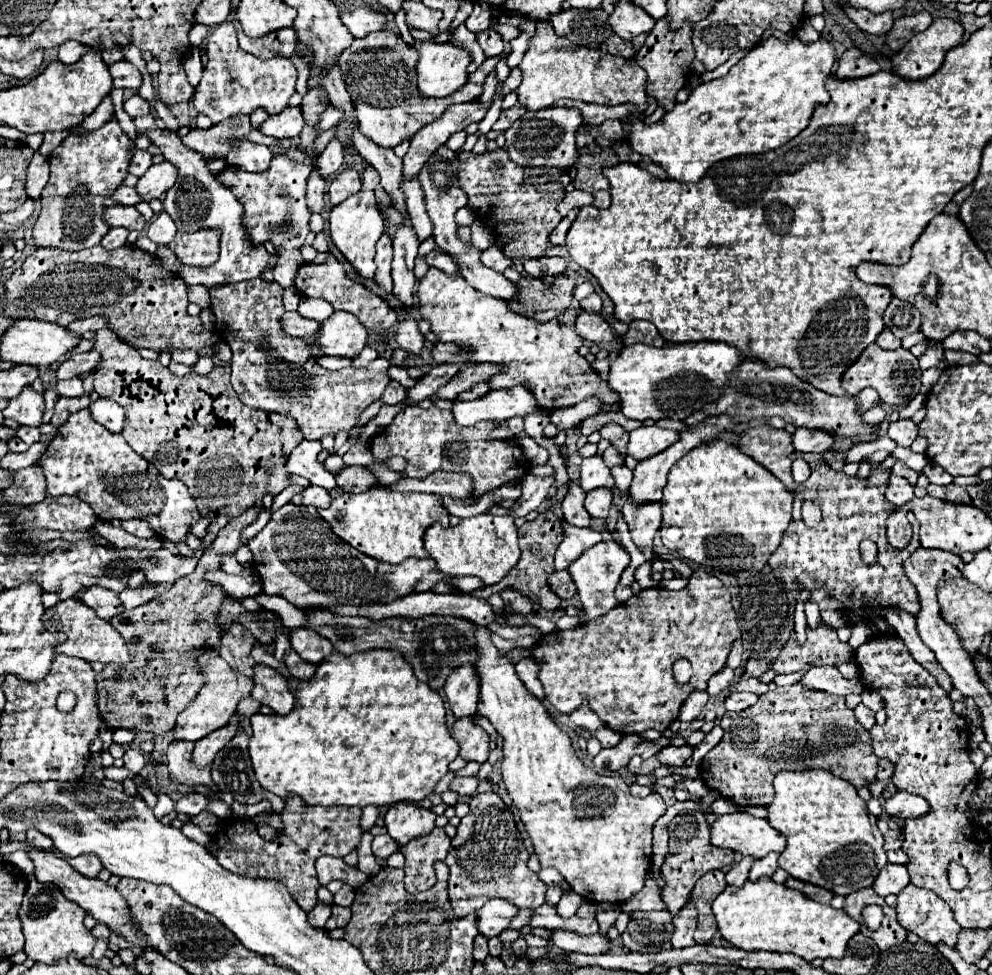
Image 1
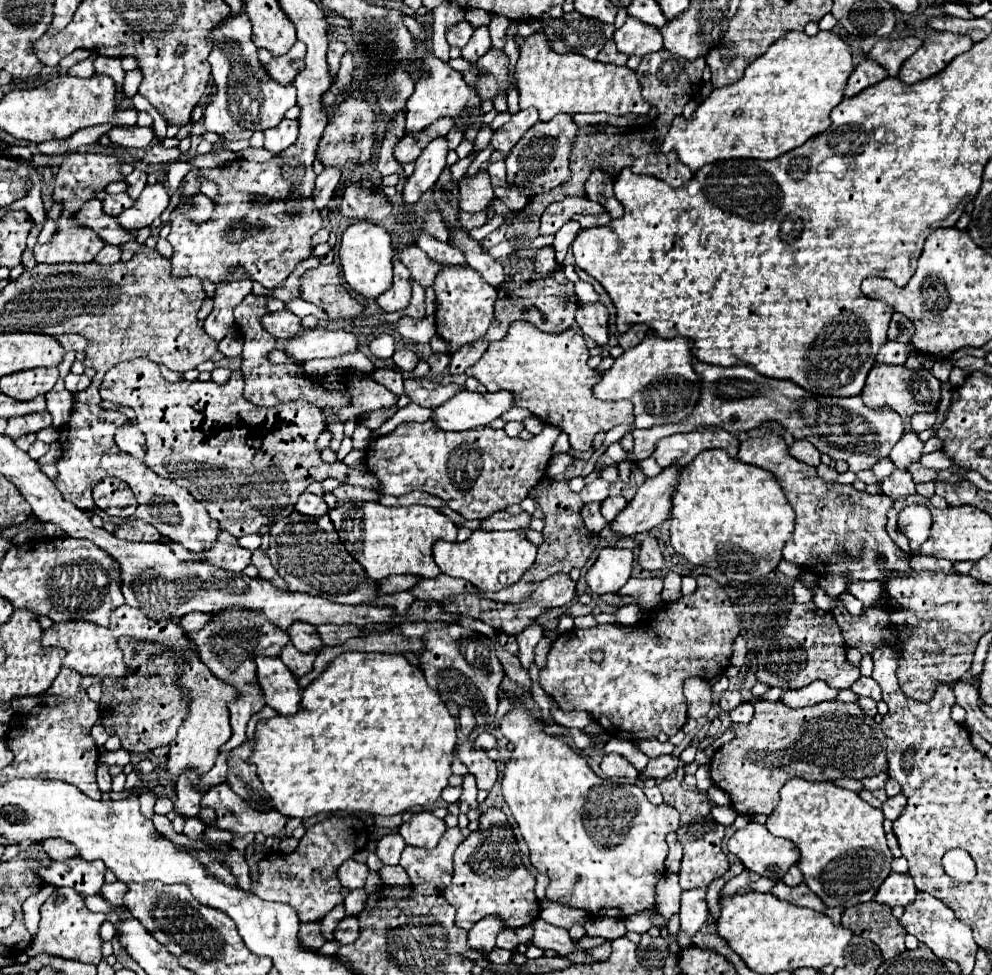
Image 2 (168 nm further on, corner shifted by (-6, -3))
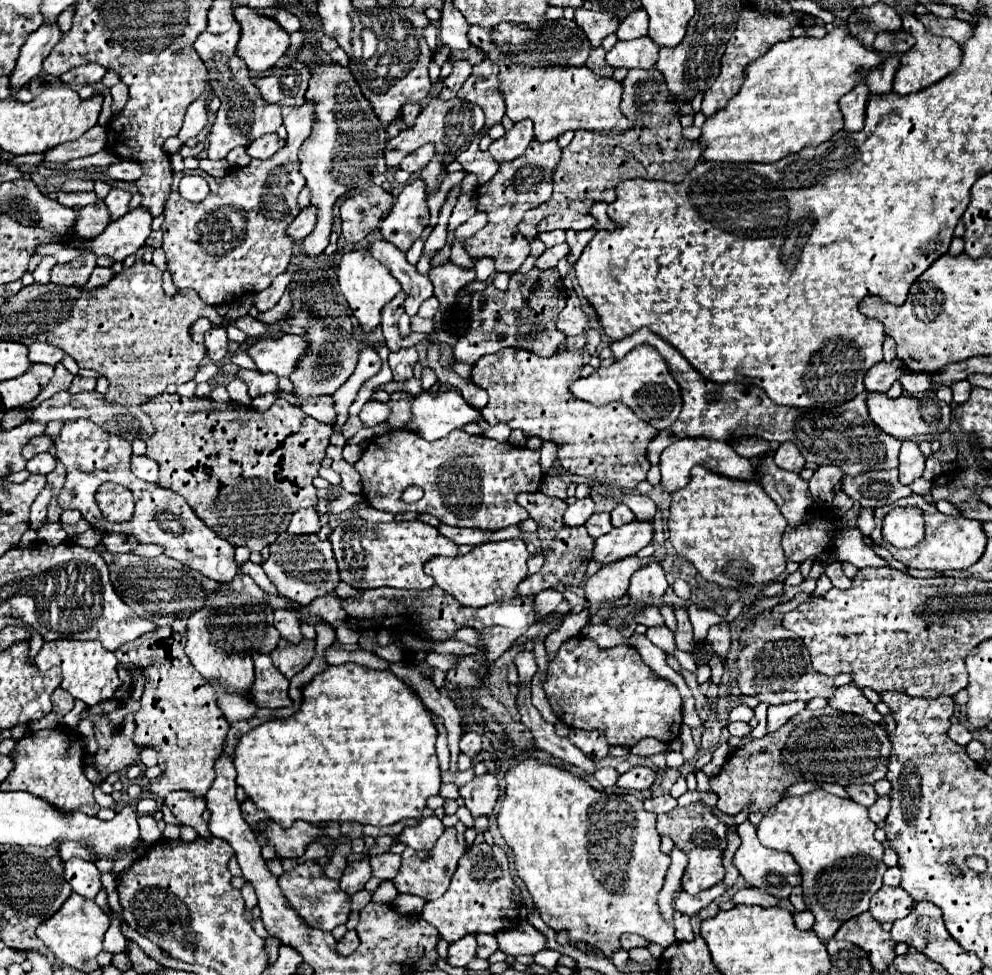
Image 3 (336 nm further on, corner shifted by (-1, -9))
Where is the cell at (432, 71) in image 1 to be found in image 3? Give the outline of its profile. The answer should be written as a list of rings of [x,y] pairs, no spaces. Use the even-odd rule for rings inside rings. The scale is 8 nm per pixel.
[[[434,96],[430,100],[430,104],[426,108],[422,108],[422,112],[418,114],[418,118],[414,120],[414,126],[400,130],[400,134],[396,138],[388,140],[388,146],[384,150],[386,164],[388,166],[398,166],[400,160],[408,152],[420,148],[426,142],[436,144],[436,152],[440,152],[440,154],[454,154],[454,156],[458,156],[462,150],[466,150],[470,146],[470,142],[474,140],[474,136],[478,134],[478,130],[482,126],[484,126],[484,112],[476,104],[462,102],[460,98],[442,100],[440,96]]]

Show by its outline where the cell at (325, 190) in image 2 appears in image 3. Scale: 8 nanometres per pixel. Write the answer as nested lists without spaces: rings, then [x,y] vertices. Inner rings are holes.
[[[308,204],[306,208],[302,208],[302,212],[296,216],[296,220],[288,226],[288,236],[294,236],[296,242],[306,238],[316,226],[316,214],[318,214],[318,208],[314,204]]]

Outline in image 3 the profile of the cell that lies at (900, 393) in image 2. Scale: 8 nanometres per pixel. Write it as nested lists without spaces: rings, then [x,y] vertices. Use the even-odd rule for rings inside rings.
[[[926,390],[920,392],[918,396],[908,396],[902,392],[902,396],[898,398],[890,398],[884,392],[868,392],[866,398],[866,406],[868,406],[868,414],[874,420],[874,424],[878,424],[884,432],[896,436],[896,438],[916,438],[922,434],[928,436],[938,436],[942,432],[948,430],[950,426],[950,406],[942,400],[932,400],[936,394]]]

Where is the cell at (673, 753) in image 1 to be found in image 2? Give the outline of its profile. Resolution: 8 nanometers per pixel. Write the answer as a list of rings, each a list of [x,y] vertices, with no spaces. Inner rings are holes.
[[[659,756],[659,758],[653,758],[649,760],[649,764],[645,766],[645,770],[639,774],[641,780],[647,780],[647,778],[655,778],[655,780],[665,780],[669,778],[679,766],[681,766],[681,758],[673,758],[673,756]]]

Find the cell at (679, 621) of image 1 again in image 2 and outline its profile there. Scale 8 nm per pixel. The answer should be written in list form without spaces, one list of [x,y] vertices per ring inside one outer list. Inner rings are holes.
[[[709,576],[697,578],[697,592],[683,596],[675,604],[653,612],[647,616],[643,628],[627,634],[621,628],[599,624],[589,630],[569,630],[559,634],[547,656],[547,666],[539,672],[541,688],[557,702],[565,712],[585,710],[591,718],[609,734],[621,740],[645,740],[665,732],[673,736],[683,728],[687,720],[687,702],[683,696],[683,682],[687,678],[715,678],[725,672],[731,658],[733,640],[739,636],[739,620],[731,608],[725,590]],[[593,650],[603,650],[605,658],[601,664],[593,662],[589,656]]]

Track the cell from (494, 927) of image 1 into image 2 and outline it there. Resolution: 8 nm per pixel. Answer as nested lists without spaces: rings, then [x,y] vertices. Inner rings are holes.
[[[489,916],[489,918],[483,918],[479,920],[471,930],[469,930],[469,936],[467,936],[467,942],[469,942],[469,948],[471,950],[477,950],[477,952],[491,952],[495,948],[495,938],[497,934],[501,932],[503,924],[497,916]]]

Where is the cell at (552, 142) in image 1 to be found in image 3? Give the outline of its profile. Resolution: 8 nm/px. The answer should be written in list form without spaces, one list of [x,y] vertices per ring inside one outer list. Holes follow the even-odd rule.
[[[558,138],[548,142],[532,140],[528,150],[520,158],[500,164],[500,170],[494,174],[494,178],[476,190],[478,210],[488,212],[488,224],[472,238],[468,238],[464,244],[466,252],[472,258],[480,258],[480,256],[494,258],[498,272],[512,274],[514,270],[520,268],[524,258],[530,254],[530,244],[522,238],[522,234],[516,234],[516,224],[522,220],[526,210],[536,208],[550,200],[552,176],[560,158],[562,158],[562,148],[558,146]]]

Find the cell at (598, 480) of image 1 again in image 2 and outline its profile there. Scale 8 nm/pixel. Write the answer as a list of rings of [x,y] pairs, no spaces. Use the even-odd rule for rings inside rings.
[[[595,478],[591,484],[587,484],[581,492],[579,492],[581,500],[585,504],[589,502],[603,502],[609,496],[609,482],[605,482],[603,478]]]

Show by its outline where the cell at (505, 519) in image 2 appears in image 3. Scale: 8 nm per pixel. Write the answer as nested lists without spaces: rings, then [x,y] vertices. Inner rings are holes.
[[[440,524],[438,526],[440,534],[448,536],[450,540],[454,540],[456,544],[470,544],[470,546],[476,546],[476,544],[482,544],[482,542],[488,542],[494,534],[494,530],[478,530],[478,528],[452,528],[452,526],[444,526]]]

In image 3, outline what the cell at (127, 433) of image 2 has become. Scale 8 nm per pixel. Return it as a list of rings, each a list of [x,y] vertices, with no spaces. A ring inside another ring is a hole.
[[[132,454],[130,458],[130,470],[146,482],[158,482],[158,464],[152,462],[148,456],[136,456]]]

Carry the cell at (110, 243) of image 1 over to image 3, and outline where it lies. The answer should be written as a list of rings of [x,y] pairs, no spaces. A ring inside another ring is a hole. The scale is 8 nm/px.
[[[96,266],[92,276],[90,276],[90,280],[88,280],[88,284],[86,284],[86,288],[98,288],[100,284],[108,284],[108,280],[112,280],[112,276],[114,276],[112,268]]]

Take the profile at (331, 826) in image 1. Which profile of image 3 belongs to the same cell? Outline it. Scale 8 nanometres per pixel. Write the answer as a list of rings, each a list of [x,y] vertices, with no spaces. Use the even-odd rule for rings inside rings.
[[[318,862],[298,864],[294,870],[278,876],[278,886],[292,904],[292,908],[306,920],[308,926],[320,930],[332,930],[338,924],[344,924],[350,914],[350,896],[340,890],[336,880],[330,880],[324,874],[324,868]]]

